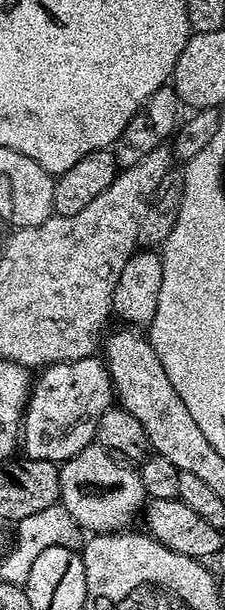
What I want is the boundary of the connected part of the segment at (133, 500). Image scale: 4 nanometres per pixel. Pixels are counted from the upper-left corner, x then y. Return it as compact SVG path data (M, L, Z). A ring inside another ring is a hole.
M97 443L84 447L80 455L61 462L60 503L87 534L121 533L129 530L134 513L141 514L148 500L138 469L123 463Z

